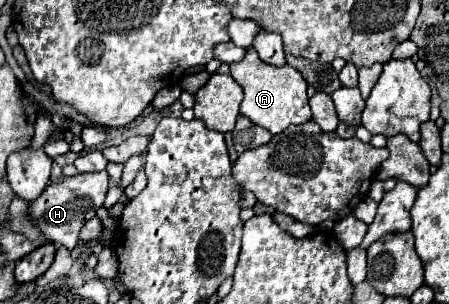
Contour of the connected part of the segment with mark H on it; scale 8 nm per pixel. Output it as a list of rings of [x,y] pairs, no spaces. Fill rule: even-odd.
[[[76,174],[76,176],[62,176],[58,182],[50,182],[48,188],[38,196],[36,202],[28,204],[28,218],[34,228],[50,242],[74,248],[78,243],[78,232],[82,230],[82,222],[96,216],[96,210],[104,204],[108,190],[108,174]]]

